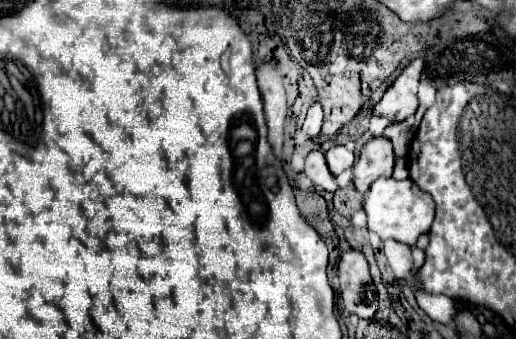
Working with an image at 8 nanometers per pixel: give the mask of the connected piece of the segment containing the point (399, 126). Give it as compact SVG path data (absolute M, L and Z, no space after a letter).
M411 118L409 120L403 120L403 122L395 122L391 124L383 136L387 136L391 142L393 142L393 150L395 150L395 156L405 156L407 150L409 150L409 144L413 140L413 134L415 134L415 128L413 128L413 122Z

